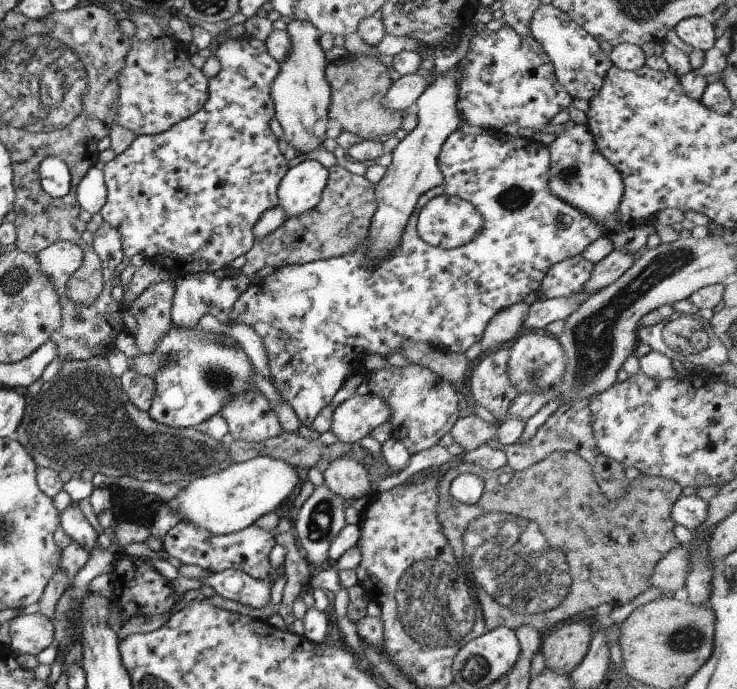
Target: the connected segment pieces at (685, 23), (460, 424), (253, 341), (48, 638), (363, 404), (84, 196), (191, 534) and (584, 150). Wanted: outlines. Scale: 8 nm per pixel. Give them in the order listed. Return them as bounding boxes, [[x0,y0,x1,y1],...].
[[673,17,715,50],[449,411,498,452],[222,322,274,383],[7,611,54,655],[330,394,388,445],[76,161,106,214],[161,521,284,585],[547,124,655,254]]

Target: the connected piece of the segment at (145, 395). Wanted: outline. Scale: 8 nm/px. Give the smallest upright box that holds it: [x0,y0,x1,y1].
[120,368,154,411]

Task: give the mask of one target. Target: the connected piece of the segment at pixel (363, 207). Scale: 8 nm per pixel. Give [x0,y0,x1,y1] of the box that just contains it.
[239,163,375,283]

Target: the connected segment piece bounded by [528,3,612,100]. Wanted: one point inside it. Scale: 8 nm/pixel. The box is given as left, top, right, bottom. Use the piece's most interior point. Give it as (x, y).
(579, 64)

